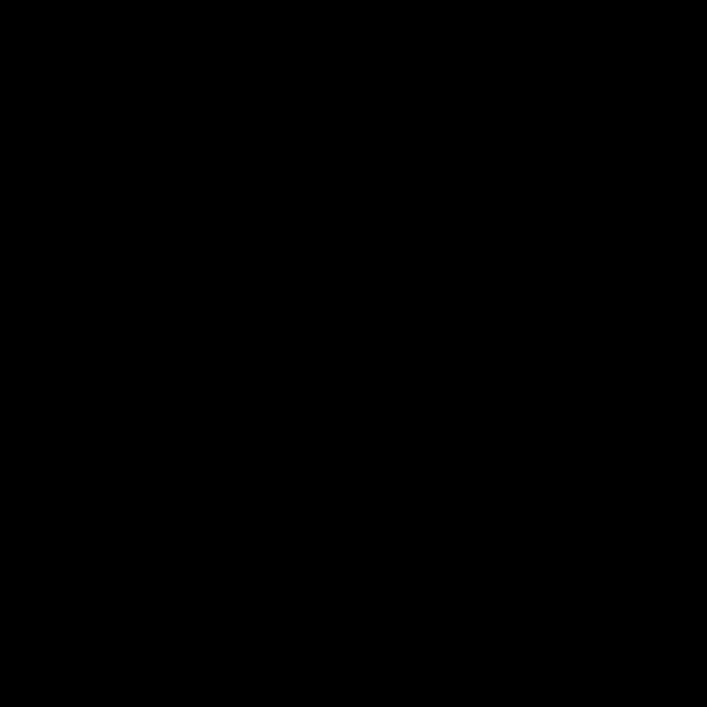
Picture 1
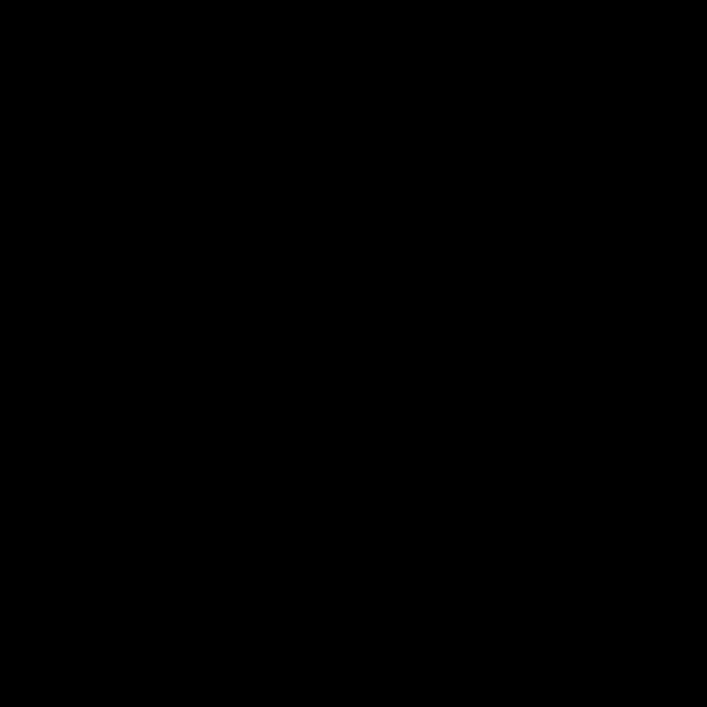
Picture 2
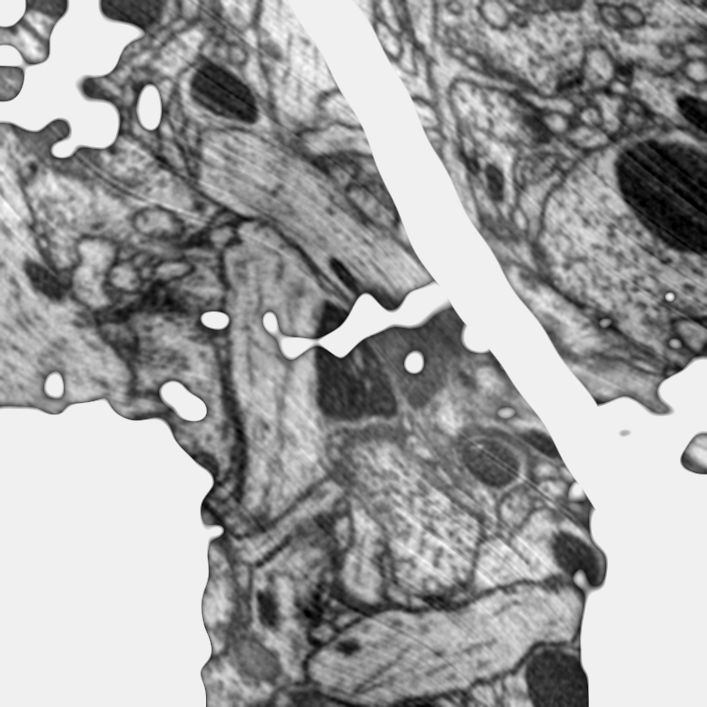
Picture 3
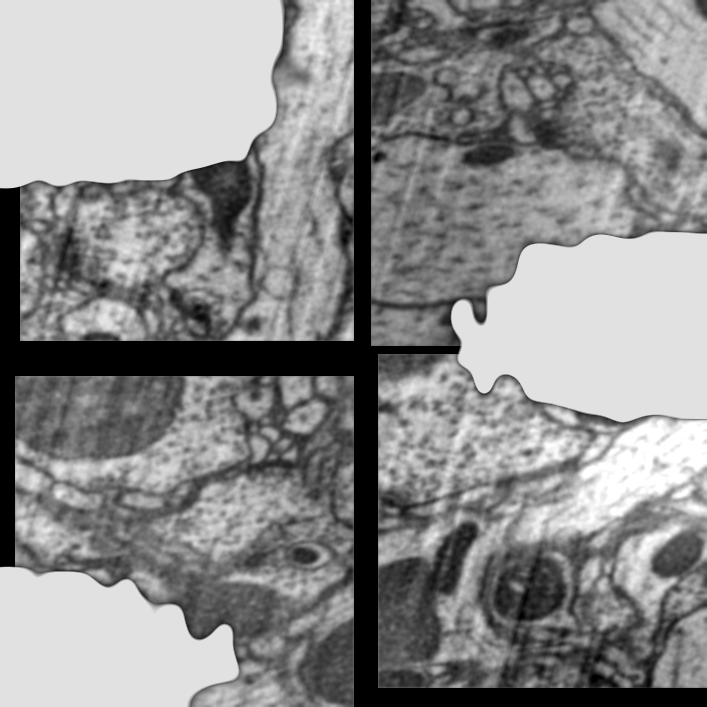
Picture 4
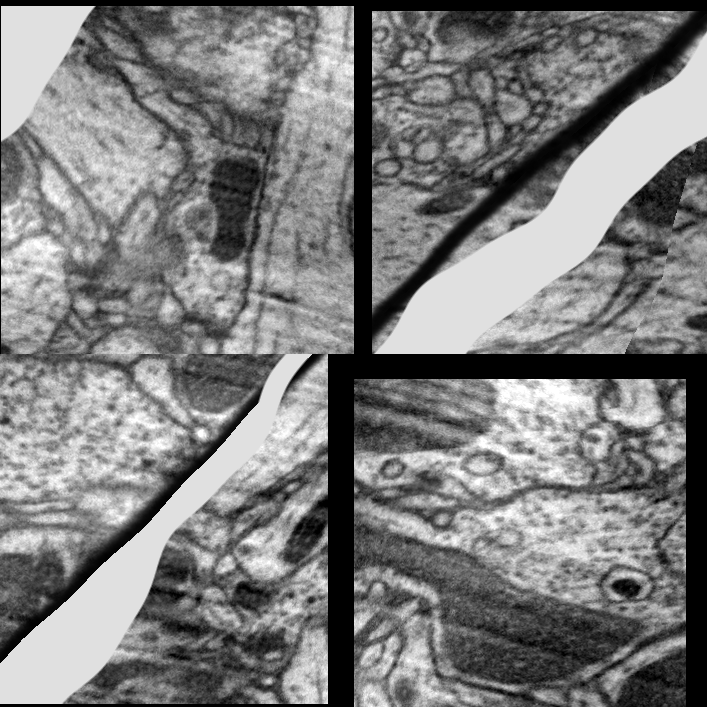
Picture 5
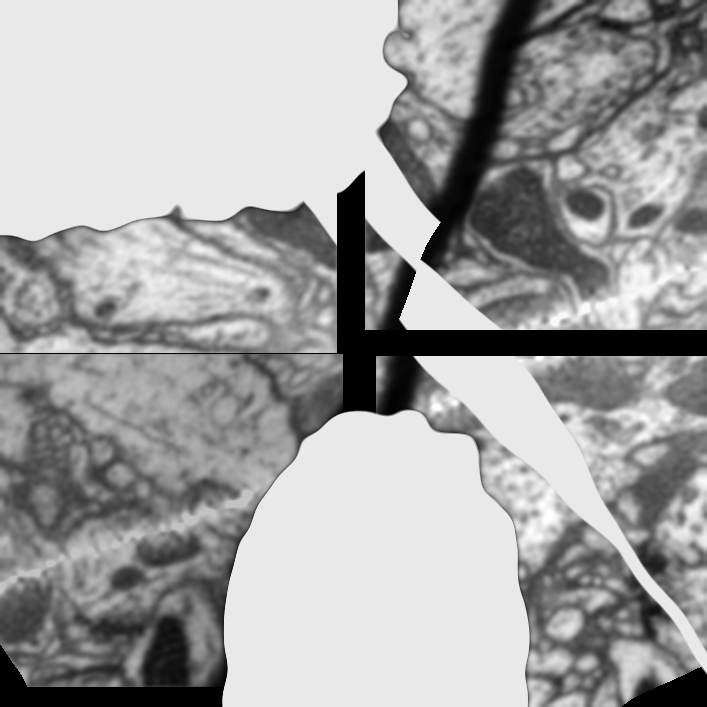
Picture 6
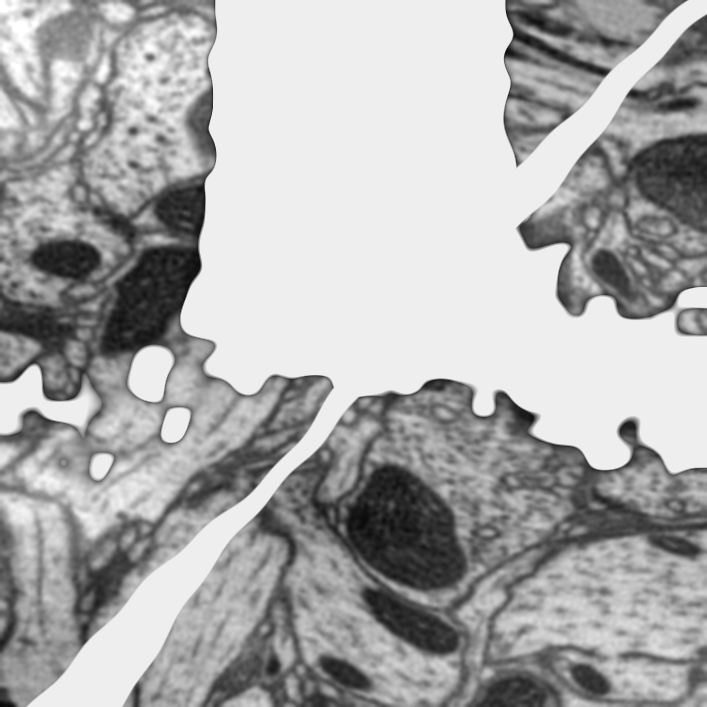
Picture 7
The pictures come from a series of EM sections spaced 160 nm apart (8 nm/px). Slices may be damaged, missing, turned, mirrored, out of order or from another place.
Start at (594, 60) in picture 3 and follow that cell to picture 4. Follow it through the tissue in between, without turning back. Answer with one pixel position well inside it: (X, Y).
(257, 402)

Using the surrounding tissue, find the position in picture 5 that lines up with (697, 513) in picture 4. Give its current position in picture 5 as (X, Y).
(317, 505)

